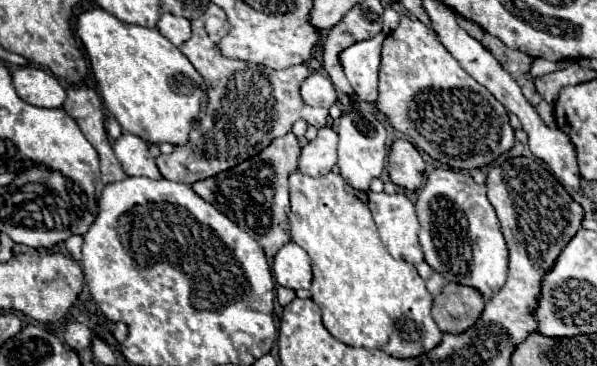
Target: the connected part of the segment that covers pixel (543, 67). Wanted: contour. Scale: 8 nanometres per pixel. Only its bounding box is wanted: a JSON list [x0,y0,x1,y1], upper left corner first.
[532,58,568,76]

